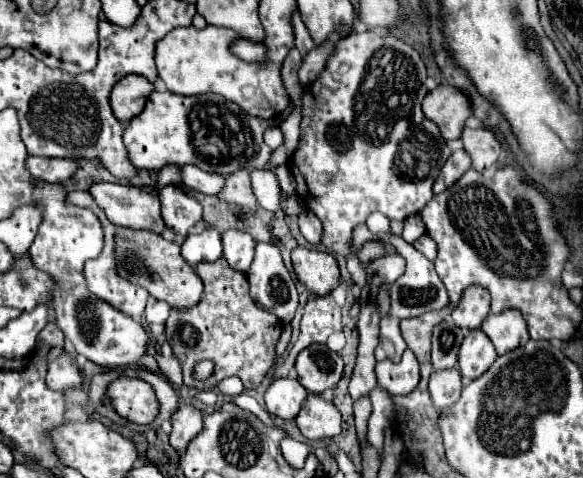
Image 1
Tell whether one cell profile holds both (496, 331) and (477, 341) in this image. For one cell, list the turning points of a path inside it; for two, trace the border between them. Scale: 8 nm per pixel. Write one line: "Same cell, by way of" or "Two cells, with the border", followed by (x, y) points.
Two cells, with the border (481, 329), (484, 331), (484, 334), (486, 334), (486, 336), (490, 338), (490, 342), (494, 345), (494, 348), (496, 349), (496, 352), (499, 355)

